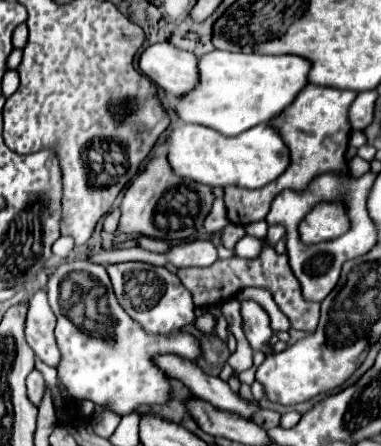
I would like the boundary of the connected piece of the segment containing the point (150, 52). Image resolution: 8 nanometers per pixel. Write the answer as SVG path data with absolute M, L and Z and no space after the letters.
M170 43L150 45L140 55L140 71L174 97L198 85L198 57Z

